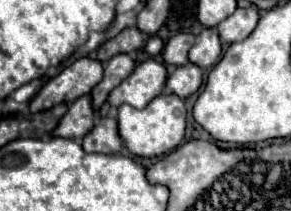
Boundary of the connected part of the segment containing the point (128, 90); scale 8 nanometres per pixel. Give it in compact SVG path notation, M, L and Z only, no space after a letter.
M143 61L135 67L135 71L111 91L109 105L121 107L123 103L143 109L153 97L157 97L165 85L167 71L157 61Z

